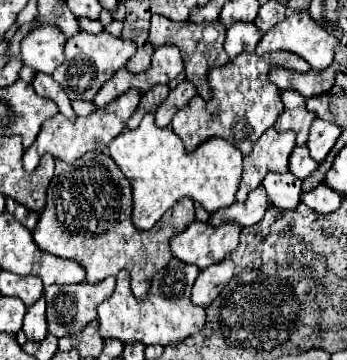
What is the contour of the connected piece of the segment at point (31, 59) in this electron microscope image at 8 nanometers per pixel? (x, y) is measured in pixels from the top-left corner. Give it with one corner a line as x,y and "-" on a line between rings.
40,23
30,29
20,43
22,61
36,72
52,75
64,61
64,43
66,35
60,27
54,23

